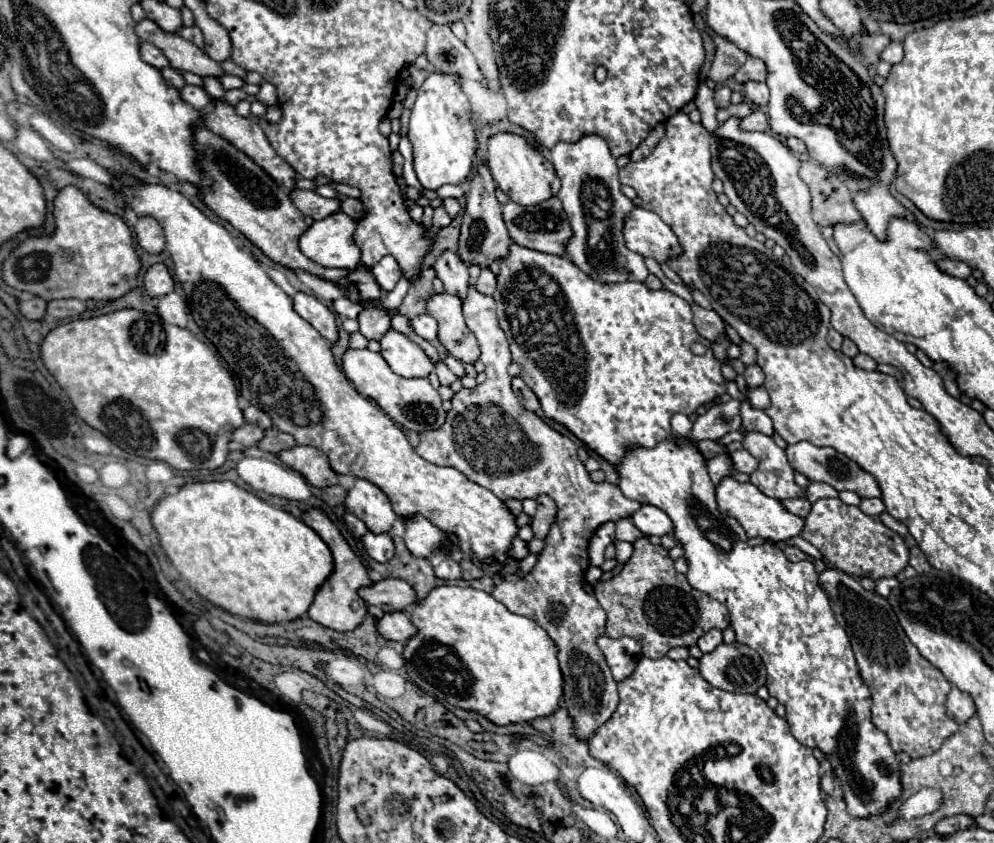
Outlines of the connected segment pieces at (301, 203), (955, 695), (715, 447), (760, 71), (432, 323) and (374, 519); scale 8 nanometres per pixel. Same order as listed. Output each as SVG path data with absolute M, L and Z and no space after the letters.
M294 191L292 195L292 203L308 217L320 221L320 219L326 219L328 215L340 211L340 201L338 199L326 199L314 191Z
M952 687L948 693L948 701L946 701L946 713L956 723L966 723L976 713L972 697L968 693L960 691L958 687Z
M700 441L700 443L696 443L696 445L698 445L698 449L702 451L702 455L704 455L706 459L710 459L710 457L714 457L714 455L718 455L718 453L726 453L726 449L720 447L716 441Z
M748 57L748 61L738 69L734 79L738 83L746 83L748 79L752 79L752 81L764 81L766 75L768 75L766 63L762 59L758 59L758 57Z
M426 313L424 315L418 315L410 323L412 323L416 335L420 335L422 339L426 339L426 341L434 341L436 339L438 325L436 325L436 319L432 315L426 315Z
M356 479L356 485L346 495L346 509L376 533L388 533L396 519L386 493L366 479Z

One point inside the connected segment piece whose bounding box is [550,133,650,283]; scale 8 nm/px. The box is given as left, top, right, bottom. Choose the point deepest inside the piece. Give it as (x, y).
(590, 194)

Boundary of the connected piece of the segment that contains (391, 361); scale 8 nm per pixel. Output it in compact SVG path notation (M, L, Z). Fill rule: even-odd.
M388 331L380 341L380 347L380 355L386 359L392 371L406 379L428 377L434 371L434 363L424 349L398 331Z

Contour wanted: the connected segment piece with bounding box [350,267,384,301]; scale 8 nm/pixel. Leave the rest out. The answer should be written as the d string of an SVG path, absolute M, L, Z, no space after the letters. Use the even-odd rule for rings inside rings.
M358 267L352 271L350 275L350 281L354 281L358 285L358 293L362 295L362 299L366 301L380 301L382 299L382 289L380 285L376 283L376 279L372 277L372 273L364 267Z

